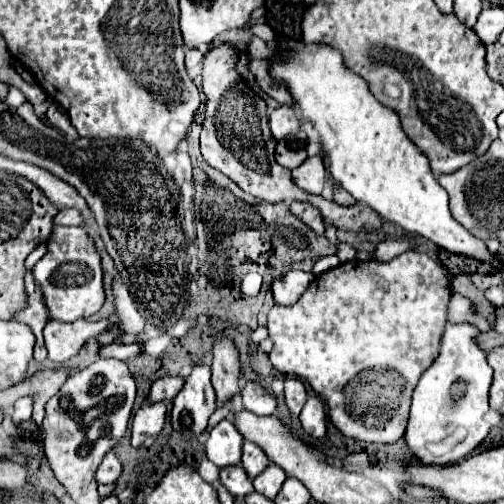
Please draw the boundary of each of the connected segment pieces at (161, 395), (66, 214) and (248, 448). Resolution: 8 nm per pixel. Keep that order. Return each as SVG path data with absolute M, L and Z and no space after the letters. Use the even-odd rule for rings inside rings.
M165 375L151 385L149 401L157 403L157 401L165 401L165 399L175 399L175 395L183 389L183 385L185 385L183 375Z
M63 209L55 217L55 225L83 225L83 219L77 209Z
M245 441L245 443L243 443L241 465L243 465L243 469L247 471L249 477L257 477L257 475L269 465L269 459L267 459L267 455L261 451L261 447L257 447L257 445L251 443L251 441Z

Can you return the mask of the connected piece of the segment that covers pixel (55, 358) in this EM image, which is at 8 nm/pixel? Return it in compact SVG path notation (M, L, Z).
M107 319L103 321L73 321L73 323L61 323L61 321L49 321L45 325L45 347L49 351L49 359L53 363L65 363L67 359L75 357L79 349L85 345L85 341L97 333L101 333L107 327Z

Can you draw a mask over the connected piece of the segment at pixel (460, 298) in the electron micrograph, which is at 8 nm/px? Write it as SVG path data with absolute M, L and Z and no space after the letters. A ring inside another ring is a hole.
M451 291L451 299L449 299L449 307L447 307L447 321L449 323L469 323L481 332L491 329L487 319L483 319L475 313L473 303L465 295L455 293L455 291Z

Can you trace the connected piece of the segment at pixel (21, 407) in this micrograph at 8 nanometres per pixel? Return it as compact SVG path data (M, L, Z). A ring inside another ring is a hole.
M27 395L27 397L21 397L15 401L15 413L13 413L13 423L19 425L27 419L31 419L31 411L33 411L33 397Z

